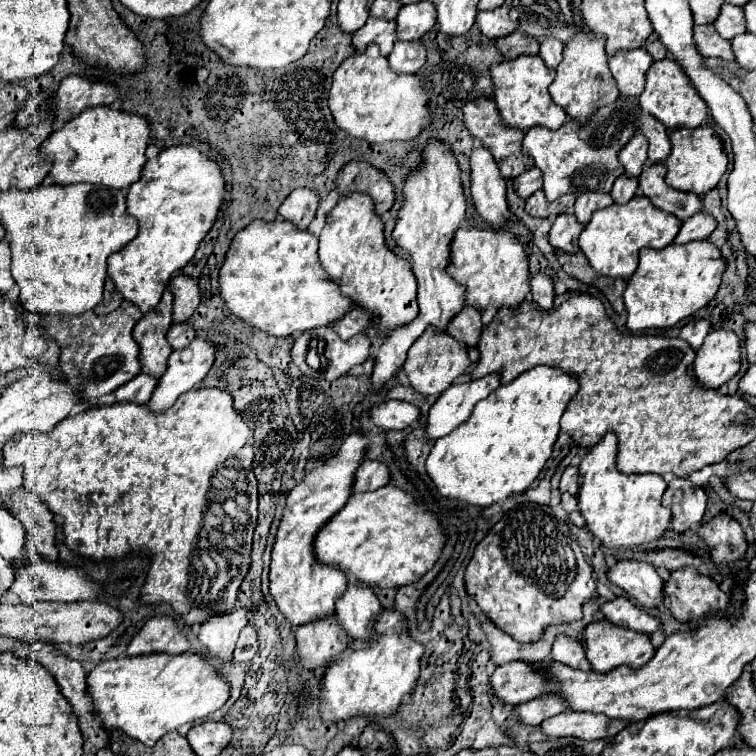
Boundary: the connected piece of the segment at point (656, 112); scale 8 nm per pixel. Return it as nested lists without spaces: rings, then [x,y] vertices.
[[[672,58],[654,62],[650,66],[650,70],[646,72],[646,88],[638,100],[640,108],[660,120],[666,128],[698,128],[708,118],[708,106],[698,96],[684,70]]]

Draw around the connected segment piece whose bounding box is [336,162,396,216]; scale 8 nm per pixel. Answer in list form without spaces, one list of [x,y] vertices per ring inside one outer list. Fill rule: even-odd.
[[[354,162],[346,164],[338,174],[338,184],[336,186],[340,188],[342,196],[346,196],[350,192],[370,194],[374,198],[378,216],[386,214],[396,200],[394,186],[386,178],[386,174],[376,170],[370,164],[364,164],[364,162],[362,164],[354,164]]]

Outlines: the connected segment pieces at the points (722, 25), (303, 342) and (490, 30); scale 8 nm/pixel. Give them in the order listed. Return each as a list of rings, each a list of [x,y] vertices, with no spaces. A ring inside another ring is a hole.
[[[724,4],[722,12],[718,16],[718,20],[714,22],[714,28],[718,30],[718,34],[726,40],[732,40],[738,34],[746,32],[746,20],[744,20],[744,10],[732,4]]]
[[[314,328],[314,330],[308,330],[304,332],[302,336],[296,338],[294,342],[294,348],[292,348],[292,360],[294,364],[306,374],[306,376],[324,376],[324,380],[338,380],[342,376],[346,376],[350,372],[350,368],[358,366],[358,364],[364,364],[366,358],[368,358],[368,352],[370,352],[370,346],[372,346],[372,340],[366,336],[366,334],[358,334],[354,338],[350,338],[348,342],[340,340],[340,336],[336,336],[336,332],[332,332],[332,328]],[[312,346],[318,346],[318,356],[320,356],[320,370],[312,370],[308,364],[306,364],[306,356],[308,356],[308,350]]]
[[[496,8],[488,12],[478,12],[476,24],[482,30],[482,34],[490,40],[504,38],[516,30],[516,24],[510,20],[506,8]]]

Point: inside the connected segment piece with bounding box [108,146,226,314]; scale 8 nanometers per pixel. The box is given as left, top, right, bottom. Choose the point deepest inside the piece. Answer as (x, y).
(176, 202)

